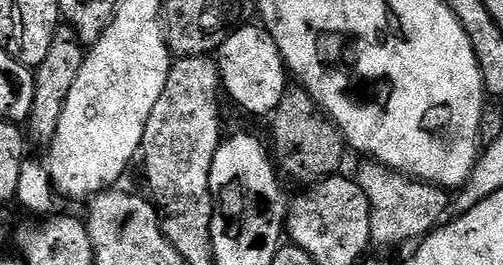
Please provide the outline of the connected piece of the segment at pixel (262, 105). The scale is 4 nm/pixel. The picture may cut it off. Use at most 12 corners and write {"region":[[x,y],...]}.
{"region":[[240,27],[215,53],[226,96],[272,116],[287,90],[279,45]]}

